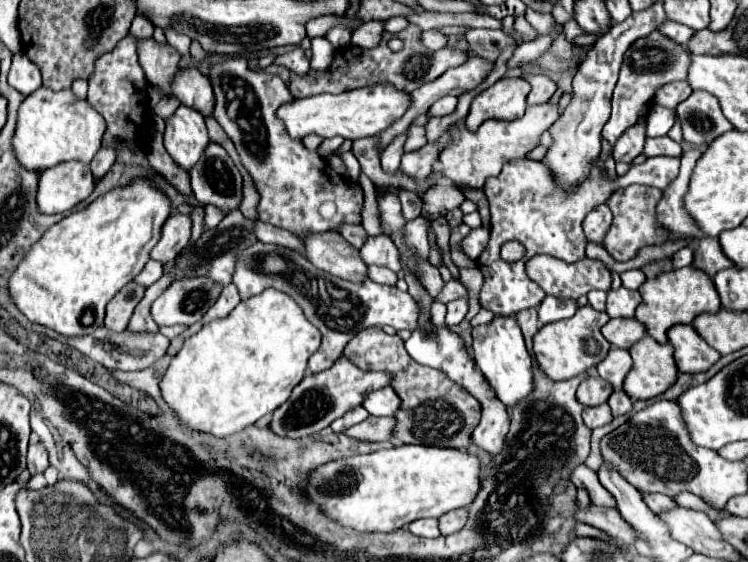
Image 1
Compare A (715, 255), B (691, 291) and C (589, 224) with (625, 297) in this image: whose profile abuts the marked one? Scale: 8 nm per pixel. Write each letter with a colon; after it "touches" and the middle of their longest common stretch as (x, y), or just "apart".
A: apart
B: touches (639, 304)
C: apart

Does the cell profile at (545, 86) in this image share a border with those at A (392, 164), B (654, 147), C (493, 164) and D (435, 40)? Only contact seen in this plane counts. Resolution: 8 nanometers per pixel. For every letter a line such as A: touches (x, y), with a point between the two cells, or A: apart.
A: apart
B: apart
C: touches (538, 104)
D: apart

